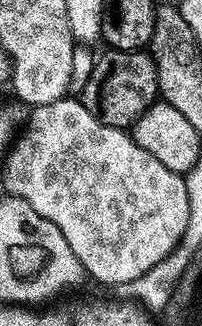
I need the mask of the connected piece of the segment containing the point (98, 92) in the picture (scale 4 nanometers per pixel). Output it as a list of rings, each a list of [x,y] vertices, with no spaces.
[[[105,50],[105,55],[95,60],[90,79],[79,92],[78,98],[90,113],[99,115],[103,123],[111,127],[128,129],[149,105],[159,96],[157,67],[151,54],[143,51]]]

